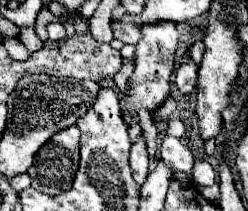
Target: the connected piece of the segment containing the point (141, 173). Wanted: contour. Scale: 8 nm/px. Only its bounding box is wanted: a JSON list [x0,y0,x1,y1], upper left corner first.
[129,135,149,185]

